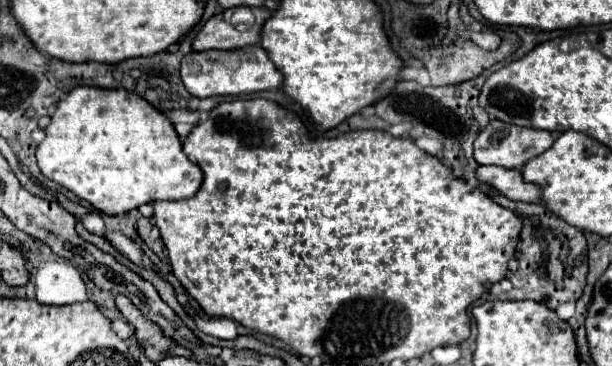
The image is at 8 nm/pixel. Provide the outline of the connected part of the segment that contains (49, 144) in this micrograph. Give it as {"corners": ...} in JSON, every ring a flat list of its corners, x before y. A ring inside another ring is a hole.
{"corners":[[79,85,59,101,51,123,45,129,47,137,37,147,37,163,45,177,67,187,79,199,89,201,93,209,107,215,121,215,143,203,177,201,191,197,203,183,203,171,183,153,183,143,173,123,149,101,123,89,103,89]]}

